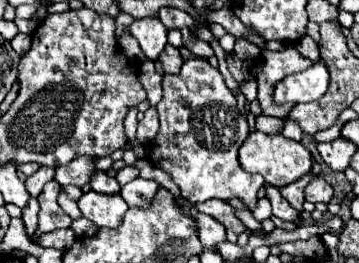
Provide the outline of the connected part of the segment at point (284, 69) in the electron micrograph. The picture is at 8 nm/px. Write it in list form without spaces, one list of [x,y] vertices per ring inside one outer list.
[[[287,47],[285,51],[263,51],[263,69],[257,75],[257,101],[261,105],[263,115],[269,117],[279,117],[287,119],[294,104],[283,103],[277,105],[273,103],[273,89],[277,81],[291,73],[299,73],[311,65],[295,47]]]

